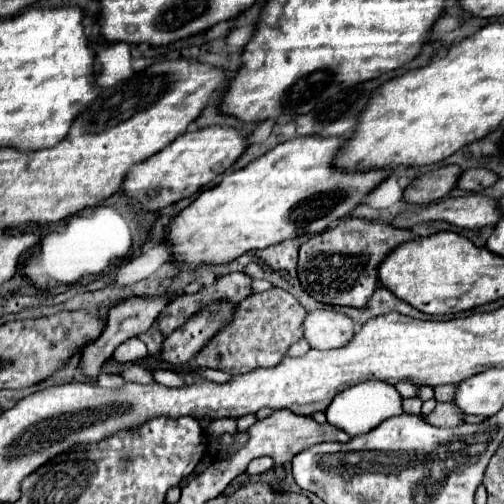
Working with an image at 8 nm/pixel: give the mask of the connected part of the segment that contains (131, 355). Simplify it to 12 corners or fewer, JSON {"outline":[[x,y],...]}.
{"outline":[[138,337],[124,341],[112,355],[118,363],[136,363],[146,357]]}

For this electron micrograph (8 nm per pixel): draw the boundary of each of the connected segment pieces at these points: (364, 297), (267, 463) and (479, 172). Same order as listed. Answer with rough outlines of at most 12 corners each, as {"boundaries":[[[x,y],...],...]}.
{"boundaries":[[[342,219],[300,247],[320,303],[364,307],[408,229]],[[268,457],[252,461],[248,467],[250,475],[268,471],[272,459]],[[468,169],[458,187],[464,191],[482,191],[498,181],[490,169]]]}

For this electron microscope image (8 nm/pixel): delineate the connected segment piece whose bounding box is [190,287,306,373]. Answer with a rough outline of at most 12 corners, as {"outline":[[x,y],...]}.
{"outline":[[284,289],[248,295],[190,367],[274,367],[302,339]]}

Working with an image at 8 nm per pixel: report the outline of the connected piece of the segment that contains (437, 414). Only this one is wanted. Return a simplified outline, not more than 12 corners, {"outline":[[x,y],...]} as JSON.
{"outline":[[438,403],[430,415],[420,415],[438,427],[462,423],[462,411],[454,403]]}

